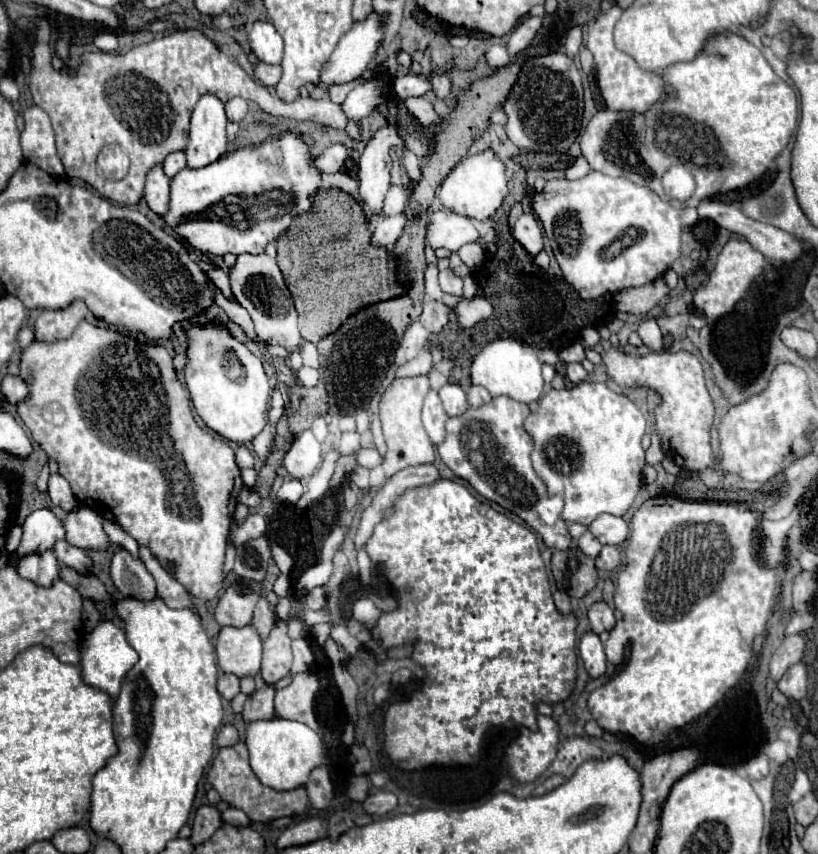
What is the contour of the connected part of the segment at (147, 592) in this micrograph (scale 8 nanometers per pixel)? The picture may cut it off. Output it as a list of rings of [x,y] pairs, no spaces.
[[[125,549],[115,551],[111,559],[111,579],[123,595],[133,595],[137,599],[153,597],[155,579],[145,569],[145,565]]]

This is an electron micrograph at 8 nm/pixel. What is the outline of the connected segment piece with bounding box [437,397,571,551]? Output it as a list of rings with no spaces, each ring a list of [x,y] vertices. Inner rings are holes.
[[[493,397],[483,407],[469,407],[463,415],[447,421],[447,437],[437,445],[443,463],[461,479],[467,479],[477,493],[519,515],[537,531],[547,547],[567,551],[571,537],[561,519],[563,499],[549,497],[543,481],[531,467],[531,437],[523,429],[529,407],[511,397]]]

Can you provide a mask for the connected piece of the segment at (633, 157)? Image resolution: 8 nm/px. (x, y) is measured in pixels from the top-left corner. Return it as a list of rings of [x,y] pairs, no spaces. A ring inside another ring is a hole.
[[[717,33],[709,37],[703,51],[693,61],[669,65],[661,71],[661,77],[665,81],[665,97],[657,101],[649,111],[631,113],[603,109],[595,113],[581,137],[581,151],[595,171],[649,187],[663,201],[675,207],[697,207],[697,203],[705,197],[749,185],[761,177],[775,161],[775,157],[787,147],[797,127],[795,91],[773,73],[763,53],[737,33]],[[677,163],[687,165],[697,183],[693,197],[683,203],[669,199],[661,185],[663,173]]]

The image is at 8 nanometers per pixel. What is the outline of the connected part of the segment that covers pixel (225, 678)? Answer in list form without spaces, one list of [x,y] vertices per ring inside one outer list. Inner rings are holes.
[[[221,673],[217,679],[217,691],[221,693],[221,697],[231,701],[239,693],[239,677],[229,675],[229,673]]]

